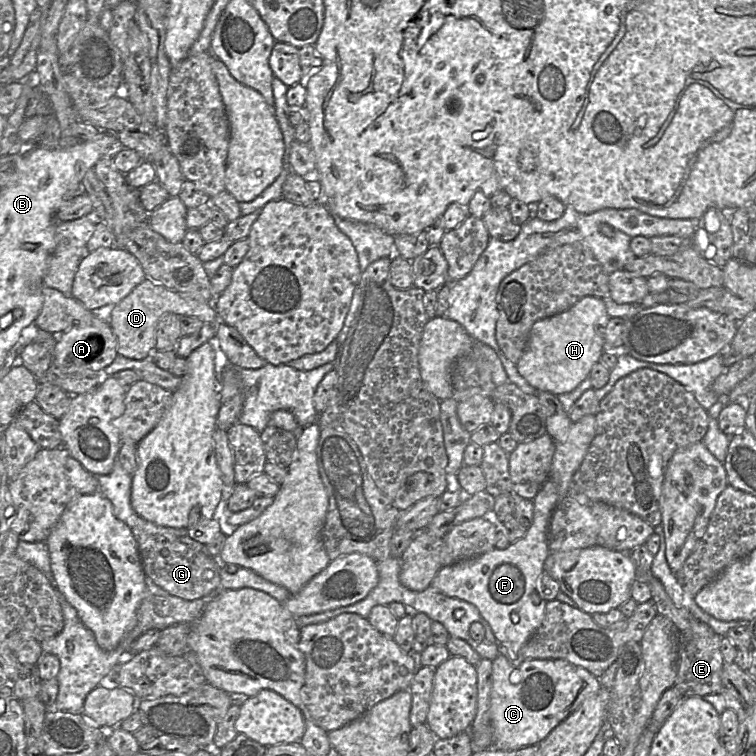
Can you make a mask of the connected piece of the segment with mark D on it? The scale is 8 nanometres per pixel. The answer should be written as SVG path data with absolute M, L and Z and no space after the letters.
M146 277L125 298L114 305L109 316L109 324L117 338L117 353L134 360L149 358L155 350L158 321L165 313L193 316L204 323L217 323L219 320L214 302L182 295Z

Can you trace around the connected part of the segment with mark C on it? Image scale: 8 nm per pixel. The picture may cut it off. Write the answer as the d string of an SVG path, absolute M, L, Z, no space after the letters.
M502 654L492 660L490 718L493 735L489 749L511 751L538 745L587 697L602 687L599 679L587 669L564 659L525 660L516 669L521 673L521 681L513 684L509 678L515 667Z

